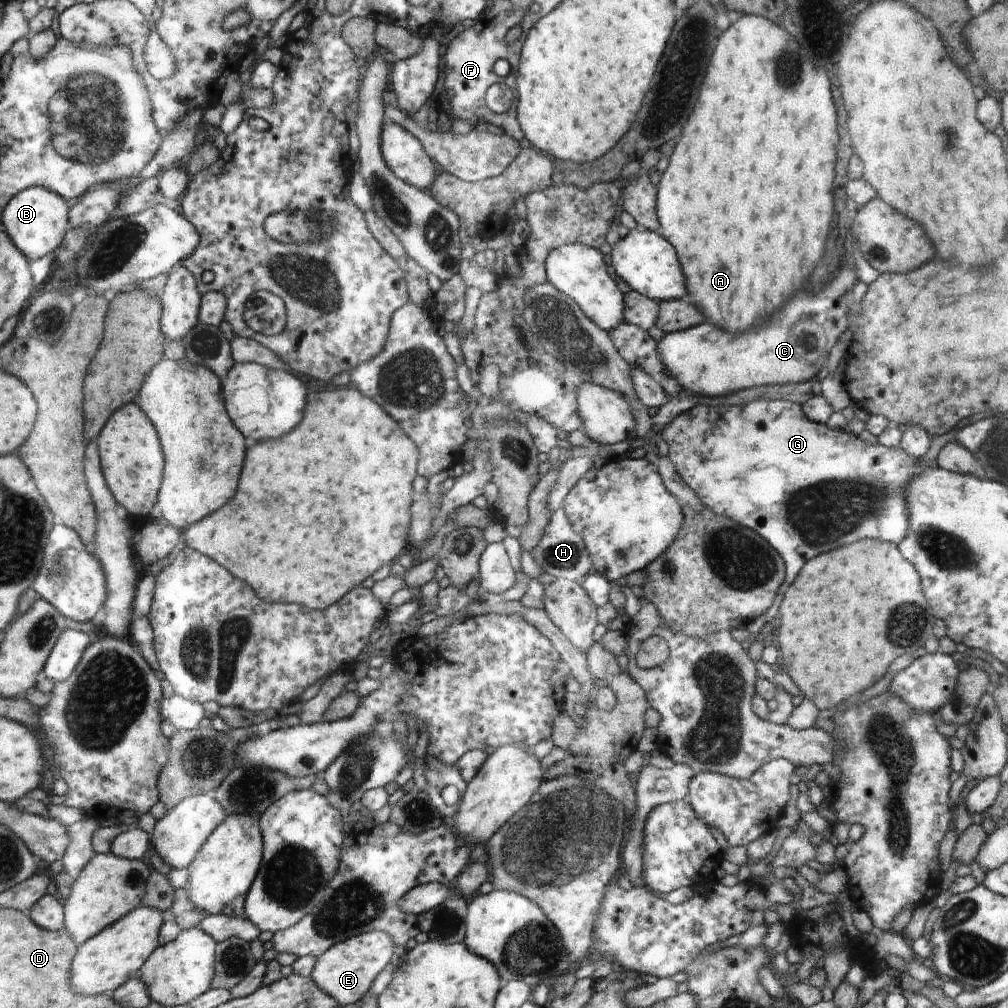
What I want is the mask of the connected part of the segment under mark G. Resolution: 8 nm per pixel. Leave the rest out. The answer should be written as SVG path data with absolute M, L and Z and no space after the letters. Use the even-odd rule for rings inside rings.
M761 400L745 405L714 405L711 401L702 401L663 425L661 437L668 444L667 456L698 500L716 514L726 515L757 532L778 551L786 564L785 580L772 606L746 625L751 634L761 637L772 626L784 592L806 560L860 539L897 545L907 535L905 486L914 475L922 472L914 467L919 459L899 447L866 444L857 435L846 434L844 429L832 429L808 420L799 400Z

